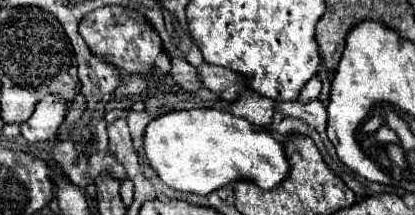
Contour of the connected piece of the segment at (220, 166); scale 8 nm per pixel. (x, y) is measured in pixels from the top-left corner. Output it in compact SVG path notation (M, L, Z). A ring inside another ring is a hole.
M214 108L176 110L150 120L142 136L142 156L166 186L196 194L210 194L236 180L252 180L270 190L288 174L288 162L276 138L246 118Z

